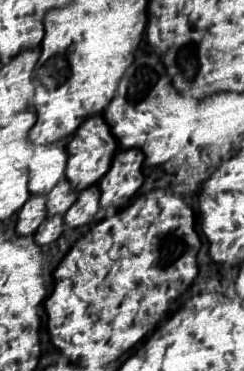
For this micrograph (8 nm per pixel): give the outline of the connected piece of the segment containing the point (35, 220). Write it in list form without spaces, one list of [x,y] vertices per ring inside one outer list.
[[[32,195],[26,205],[17,212],[16,233],[20,236],[34,234],[46,219],[46,197]]]

